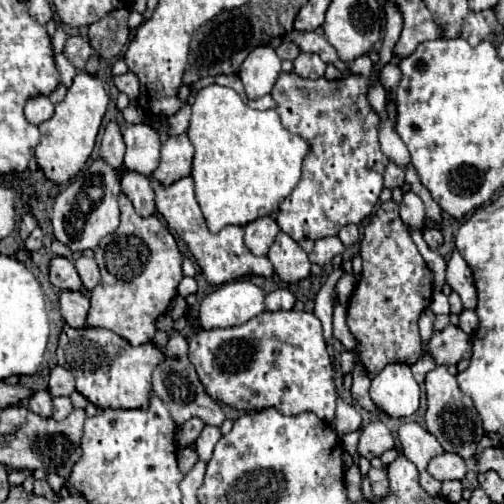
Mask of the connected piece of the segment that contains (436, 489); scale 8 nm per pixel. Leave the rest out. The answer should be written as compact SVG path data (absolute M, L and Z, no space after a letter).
M428 472L420 474L420 486L430 494L430 496L440 496L440 482L432 478Z

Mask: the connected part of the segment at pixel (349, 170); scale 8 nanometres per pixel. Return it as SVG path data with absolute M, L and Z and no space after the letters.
M282 72L272 88L272 98L276 102L276 112L280 114L282 126L288 132L296 132L310 144L310 152L302 164L302 178L292 194L282 202L276 216L280 230L290 234L296 242L302 238L320 240L336 236L342 226L360 224L364 218L368 218L380 200L380 192L384 188L382 174L390 160L380 150L378 142L380 116L368 102L368 92L372 86L376 84L364 74L350 74L340 80L326 80L324 76L310 80L294 72Z

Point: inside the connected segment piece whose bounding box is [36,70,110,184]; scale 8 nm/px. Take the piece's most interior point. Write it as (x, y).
(68, 138)

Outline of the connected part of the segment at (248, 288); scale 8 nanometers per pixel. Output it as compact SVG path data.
M237 279L217 287L200 304L200 326L232 328L266 312L266 294L249 280Z

